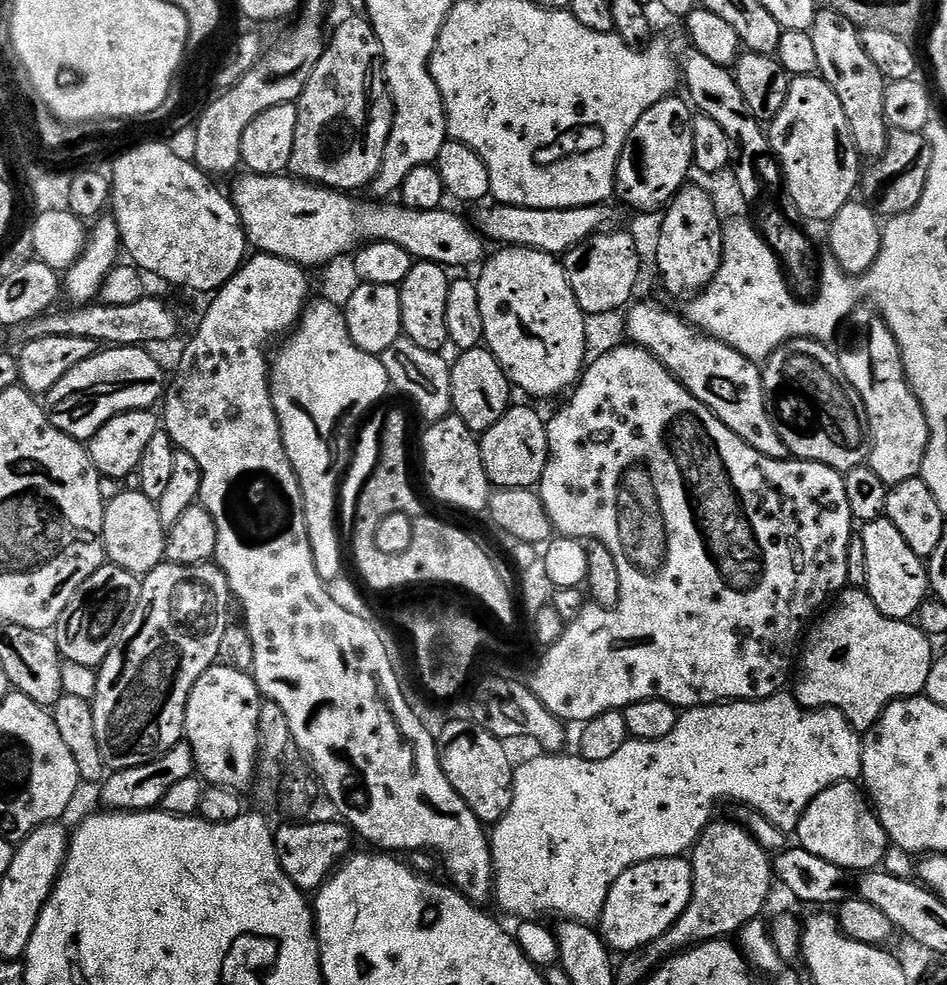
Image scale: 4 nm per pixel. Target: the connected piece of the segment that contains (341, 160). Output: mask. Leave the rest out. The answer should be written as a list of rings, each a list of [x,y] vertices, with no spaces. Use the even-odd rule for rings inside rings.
[[[349,15],[349,20],[344,20],[336,28],[336,33],[331,33],[327,41],[322,58],[314,66],[310,78],[306,82],[306,90],[302,90],[298,101],[298,130],[294,134],[294,154],[288,163],[291,175],[309,184],[319,184],[325,188],[339,190],[345,194],[355,193],[355,188],[367,189],[375,180],[382,166],[382,154],[386,150],[386,142],[390,138],[392,129],[392,98],[388,94],[388,83],[384,80],[384,51],[382,42],[378,42],[378,34],[374,26],[363,15]]]

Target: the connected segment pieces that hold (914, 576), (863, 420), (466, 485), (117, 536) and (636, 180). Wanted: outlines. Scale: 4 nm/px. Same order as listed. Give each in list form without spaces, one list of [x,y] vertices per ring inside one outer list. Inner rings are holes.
[[[887,518],[867,521],[863,528],[859,535],[866,546],[866,578],[868,579],[866,591],[868,596],[874,602],[874,606],[878,606],[878,610],[882,610],[882,614],[886,614],[886,618],[911,621],[917,610],[930,596],[925,561],[918,554],[914,554],[914,550],[910,550],[910,546],[906,546],[906,538],[902,538],[902,534],[898,534],[898,526],[894,526],[894,522],[890,522]]]
[[[788,340],[778,350],[774,350],[772,355],[768,357],[762,368],[764,377],[764,399],[768,402],[768,413],[772,415],[774,426],[778,430],[778,434],[782,438],[782,442],[786,442],[789,453],[795,459],[809,460],[815,464],[825,464],[827,468],[833,468],[835,472],[846,474],[851,468],[861,467],[867,461],[868,449],[872,447],[872,435],[868,429],[868,415],[866,414],[866,406],[862,406],[862,398],[858,394],[858,390],[854,390],[854,386],[850,386],[850,382],[846,378],[846,374],[840,365],[840,357],[835,351],[831,352],[827,343],[819,340]]]
[[[455,414],[444,416],[438,421],[429,423],[424,437],[420,440],[420,456],[424,459],[424,480],[428,483],[428,492],[440,504],[449,504],[452,508],[461,508],[464,512],[487,513],[488,500],[492,497],[494,486],[488,481],[486,466],[482,462],[480,442],[477,433],[462,422],[462,418]]]
[[[139,490],[120,492],[104,506],[104,555],[109,565],[133,572],[143,578],[165,563],[164,541],[166,529],[158,518],[156,502]]]
[[[676,94],[665,96],[638,118],[618,158],[615,195],[640,212],[663,209],[684,187],[689,179],[688,171],[694,168],[694,108],[687,99],[678,97]]]

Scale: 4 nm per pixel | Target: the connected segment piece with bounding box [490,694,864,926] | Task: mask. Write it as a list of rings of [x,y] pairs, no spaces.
[[[777,694],[765,700],[733,700],[722,704],[703,704],[701,708],[689,708],[681,711],[676,718],[674,730],[666,734],[666,738],[657,740],[627,739],[616,754],[602,761],[586,761],[579,754],[539,754],[533,760],[515,769],[516,777],[512,783],[512,801],[510,810],[498,821],[490,832],[492,845],[492,870],[494,873],[494,900],[500,903],[504,912],[517,918],[546,918],[542,916],[560,916],[564,920],[579,920],[589,926],[600,919],[608,891],[626,870],[636,864],[658,858],[671,856],[683,857],[699,841],[700,836],[713,819],[712,811],[719,800],[737,800],[745,804],[744,808],[758,812],[766,817],[774,826],[787,834],[795,833],[805,810],[830,786],[840,784],[843,780],[859,781],[862,776],[862,743],[861,733],[853,728],[850,721],[837,712],[835,708],[805,710],[796,701],[795,695]]]

